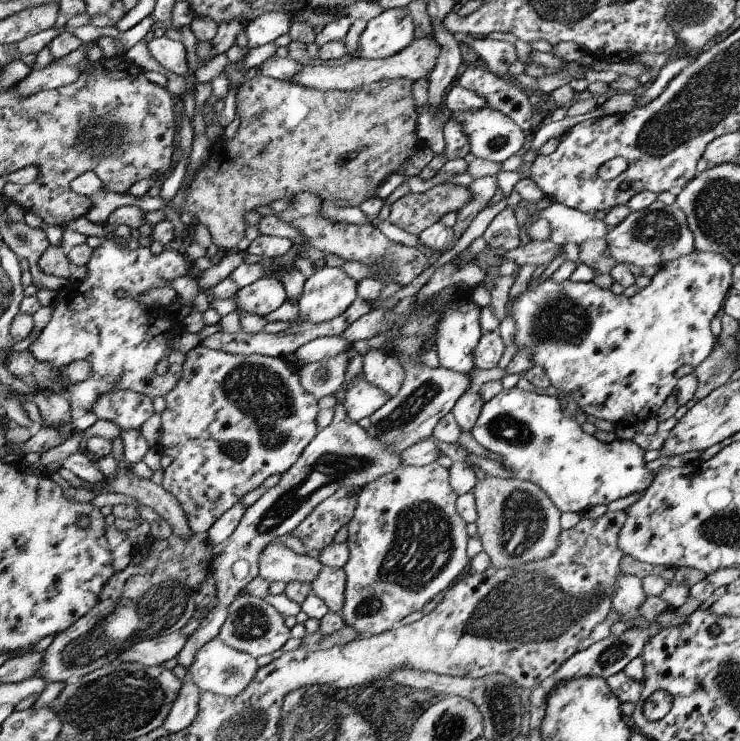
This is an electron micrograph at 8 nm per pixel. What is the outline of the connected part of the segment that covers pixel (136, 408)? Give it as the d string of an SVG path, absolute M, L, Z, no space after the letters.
M118 389L101 394L91 410L99 419L112 421L122 431L140 429L152 416L154 407L149 396L130 389Z

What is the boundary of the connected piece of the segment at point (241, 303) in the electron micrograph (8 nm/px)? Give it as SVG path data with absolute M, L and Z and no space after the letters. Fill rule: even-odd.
M264 277L238 289L232 298L242 311L264 317L286 302L287 292L278 278Z

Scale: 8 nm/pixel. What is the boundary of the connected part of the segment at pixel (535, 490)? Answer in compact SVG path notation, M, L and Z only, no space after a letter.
M486 476L472 490L477 506L477 533L491 565L499 569L521 567L549 559L559 547L561 512L533 482Z

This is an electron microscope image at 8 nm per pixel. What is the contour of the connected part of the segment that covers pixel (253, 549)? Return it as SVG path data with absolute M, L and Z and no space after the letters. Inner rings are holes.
M336 405L334 409L331 424L314 436L300 458L281 476L276 486L266 489L247 508L236 530L230 533L228 540L216 550L210 560L208 573L210 580L216 585L214 598L218 600L218 604L200 621L199 627L179 650L176 657L180 666L188 670L201 646L219 636L219 630L227 617L227 608L246 584L259 575L261 552L275 538L292 532L317 504L332 496L338 489L357 489L402 465L401 453L391 453L378 440L370 438L366 429L351 420L344 405Z

